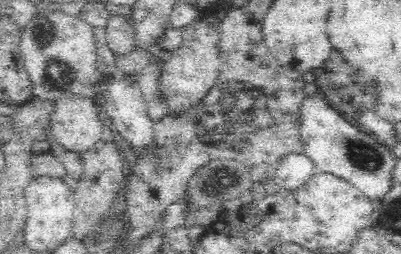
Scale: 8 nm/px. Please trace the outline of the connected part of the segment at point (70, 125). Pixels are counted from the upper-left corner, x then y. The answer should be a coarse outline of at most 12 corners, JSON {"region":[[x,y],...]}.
{"region":[[92,98],[57,99],[51,138],[84,153],[101,140],[103,118]]}

